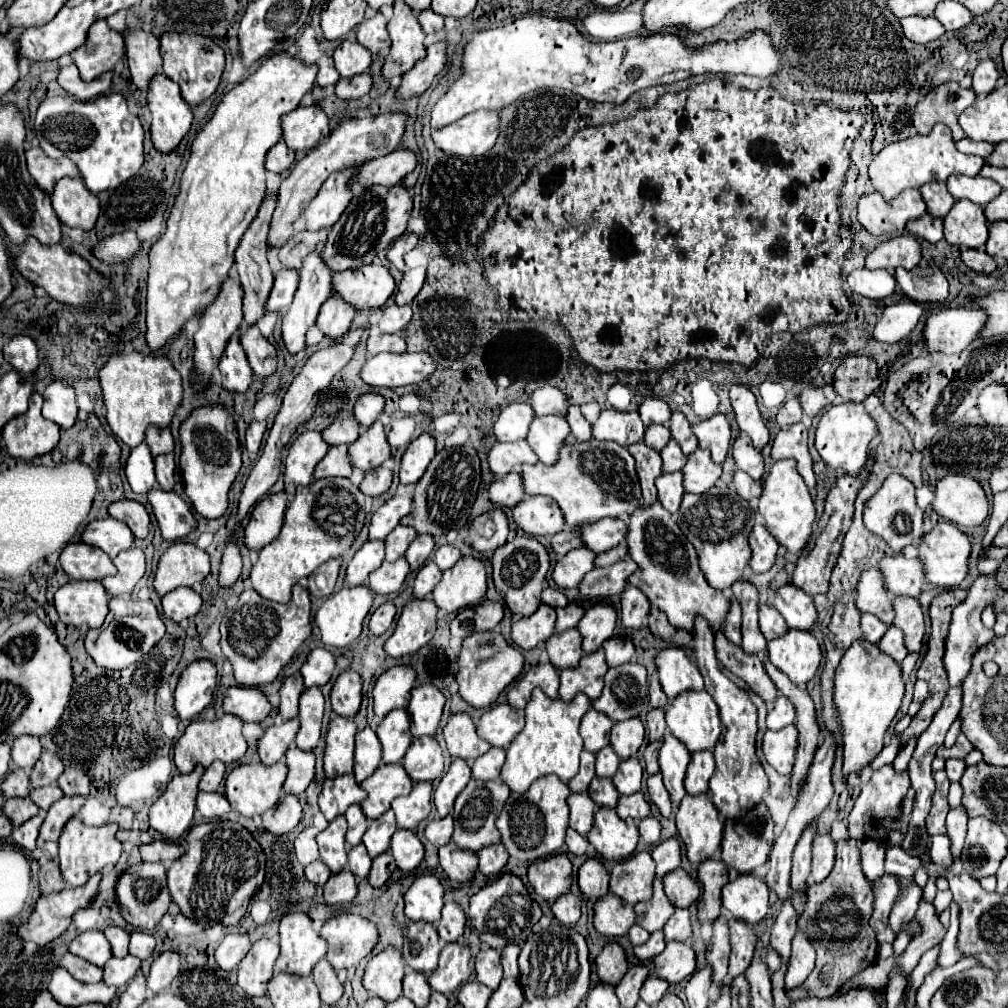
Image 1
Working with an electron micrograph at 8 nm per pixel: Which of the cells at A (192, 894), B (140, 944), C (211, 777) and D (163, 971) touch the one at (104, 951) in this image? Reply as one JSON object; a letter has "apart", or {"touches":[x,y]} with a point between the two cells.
{"A":"apart","B":"apart","C":"apart","D":"apart"}

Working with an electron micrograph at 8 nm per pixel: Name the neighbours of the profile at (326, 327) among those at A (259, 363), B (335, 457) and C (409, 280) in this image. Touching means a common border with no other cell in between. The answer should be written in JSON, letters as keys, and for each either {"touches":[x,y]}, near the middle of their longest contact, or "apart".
{"A":"apart","B":"apart","C":"apart"}

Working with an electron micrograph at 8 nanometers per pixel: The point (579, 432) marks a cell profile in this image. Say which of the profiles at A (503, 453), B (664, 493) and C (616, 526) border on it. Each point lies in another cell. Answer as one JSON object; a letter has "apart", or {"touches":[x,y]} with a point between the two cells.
{"A":"apart","B":"apart","C":"apart"}

